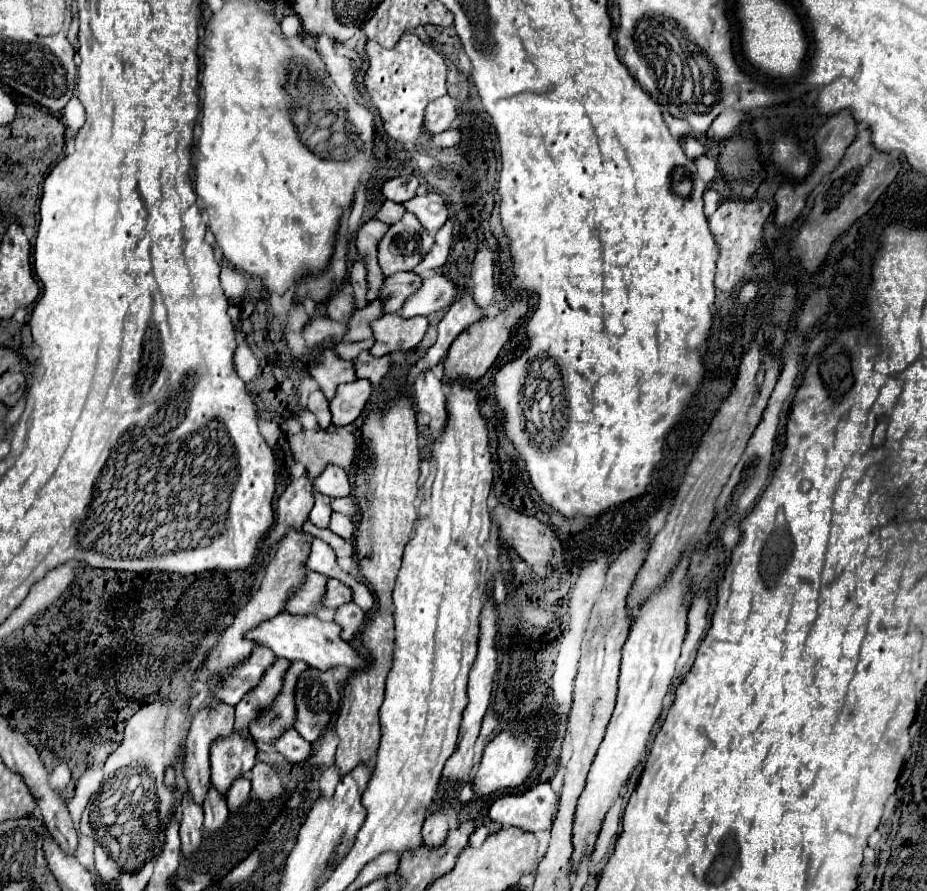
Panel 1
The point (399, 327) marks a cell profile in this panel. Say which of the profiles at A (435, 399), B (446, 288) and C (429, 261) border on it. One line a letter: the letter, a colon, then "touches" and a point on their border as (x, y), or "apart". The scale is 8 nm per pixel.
A: apart
B: touches (412, 316)
C: apart

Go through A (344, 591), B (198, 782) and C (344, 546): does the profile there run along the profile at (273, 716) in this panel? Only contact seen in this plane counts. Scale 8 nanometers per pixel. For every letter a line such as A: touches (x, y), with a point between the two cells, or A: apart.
A: apart
B: apart
C: apart

